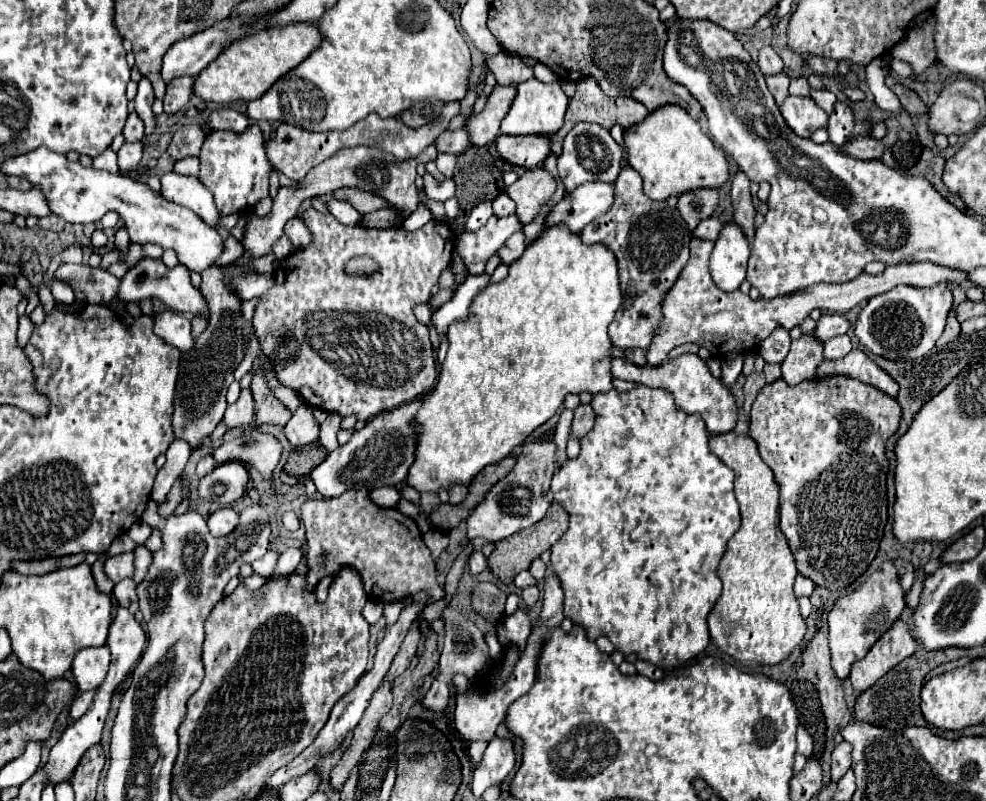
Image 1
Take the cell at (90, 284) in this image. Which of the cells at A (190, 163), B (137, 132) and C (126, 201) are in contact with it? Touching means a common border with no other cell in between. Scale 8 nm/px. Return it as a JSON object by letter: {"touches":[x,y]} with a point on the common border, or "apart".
{"A":"apart","B":"apart","C":"apart"}

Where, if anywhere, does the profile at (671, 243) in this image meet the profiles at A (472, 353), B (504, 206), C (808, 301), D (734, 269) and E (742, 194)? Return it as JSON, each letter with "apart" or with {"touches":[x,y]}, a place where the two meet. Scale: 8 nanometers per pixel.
{"A":{"touches":[618,279]},"B":"apart","C":{"touches":[667,293]},"D":"apart","E":"apart"}

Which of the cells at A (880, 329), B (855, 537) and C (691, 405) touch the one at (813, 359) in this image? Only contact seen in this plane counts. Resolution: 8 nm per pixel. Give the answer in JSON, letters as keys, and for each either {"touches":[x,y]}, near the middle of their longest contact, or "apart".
{"A":"apart","B":{"touches":[797,383]},"C":"apart"}

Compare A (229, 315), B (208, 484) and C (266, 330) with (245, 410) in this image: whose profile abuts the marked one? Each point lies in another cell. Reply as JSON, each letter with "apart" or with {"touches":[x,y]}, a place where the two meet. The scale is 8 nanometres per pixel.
{"A":{"touches":[224,412]},"B":"apart","C":"apart"}

